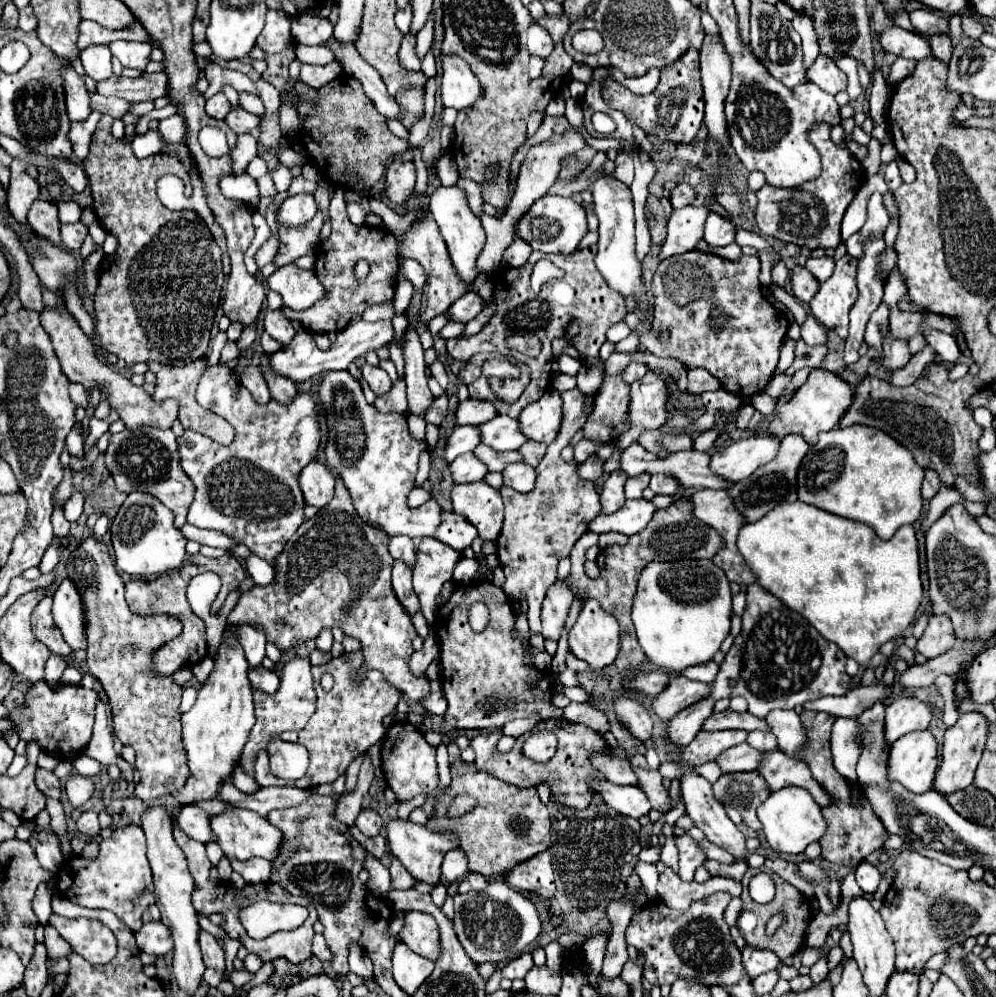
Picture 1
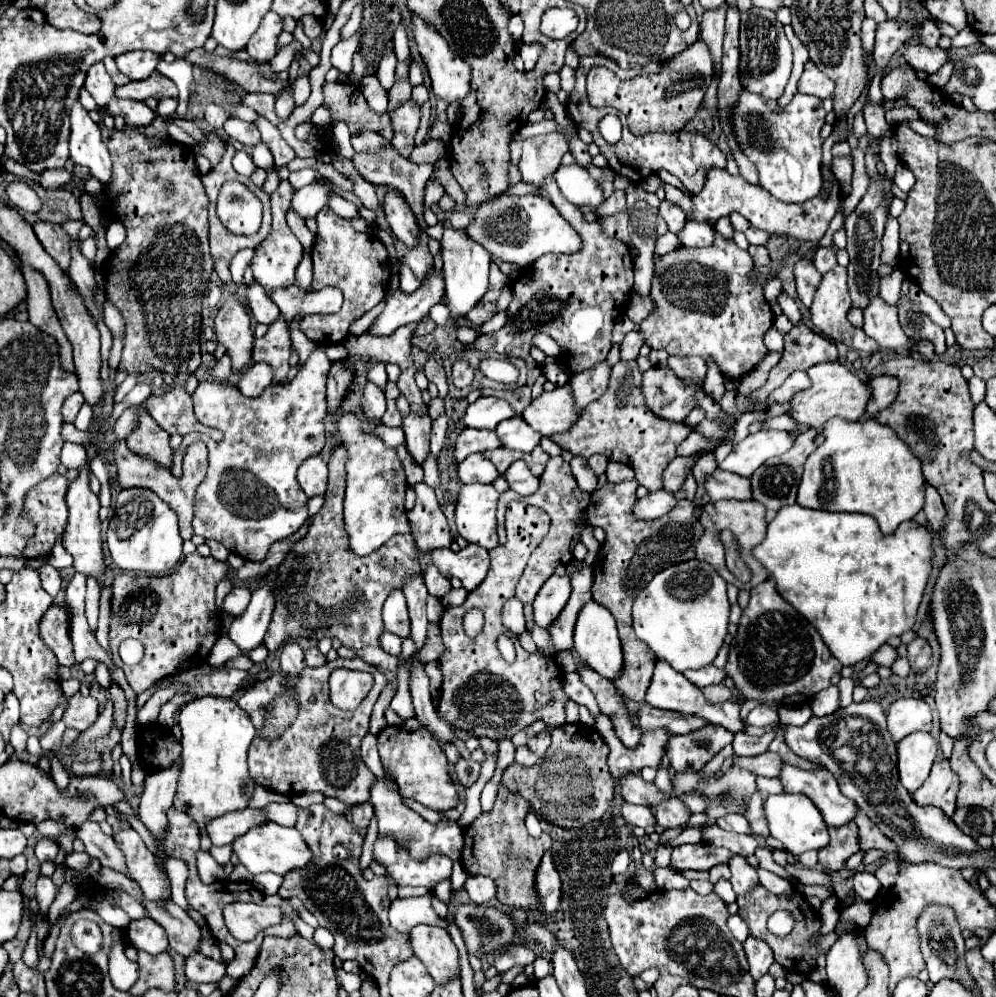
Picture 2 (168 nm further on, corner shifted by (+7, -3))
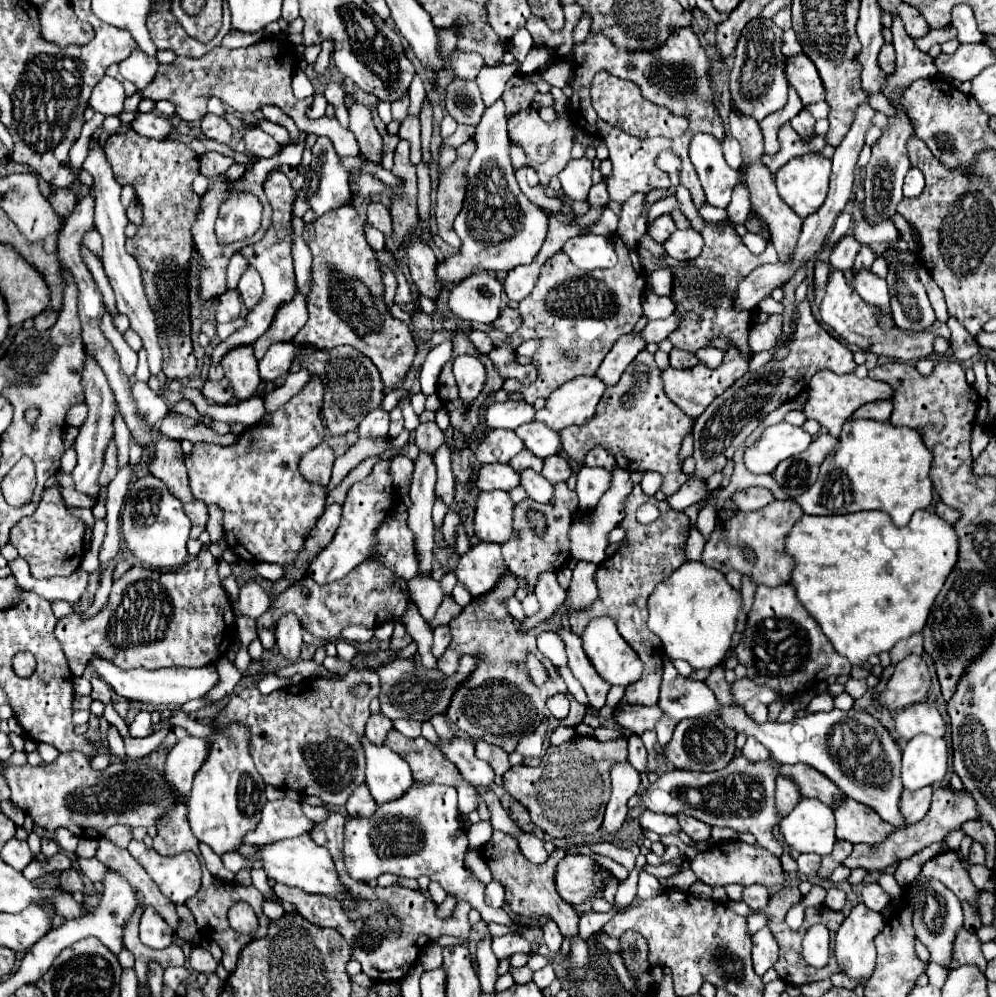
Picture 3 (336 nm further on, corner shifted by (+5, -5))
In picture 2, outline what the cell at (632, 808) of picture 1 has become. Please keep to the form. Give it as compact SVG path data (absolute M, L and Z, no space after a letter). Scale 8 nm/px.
M622 803L622 817L628 825L638 825L638 827L648 827L656 821L650 807L632 805L632 803Z

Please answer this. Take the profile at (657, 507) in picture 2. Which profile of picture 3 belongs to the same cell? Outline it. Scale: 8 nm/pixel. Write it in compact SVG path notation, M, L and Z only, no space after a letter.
M690 477L690 479L682 485L682 489L678 489L678 493L670 495L666 501L668 501L668 505L670 505L672 509L684 511L686 507L690 507L690 505L706 499L708 495L710 495L710 491L708 491L708 487L706 487L706 479Z

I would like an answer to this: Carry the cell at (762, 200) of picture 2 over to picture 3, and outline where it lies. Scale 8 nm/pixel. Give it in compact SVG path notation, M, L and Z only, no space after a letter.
M698 133L690 143L690 159L702 181L708 203L712 207L726 207L738 181L738 171L724 161L722 143L708 133Z

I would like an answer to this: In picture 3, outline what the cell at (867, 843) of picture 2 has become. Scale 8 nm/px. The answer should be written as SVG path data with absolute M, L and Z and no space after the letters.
M934 787L934 795L932 795L932 805L930 811L926 813L926 817L906 829L898 829L896 833L892 833L882 845L854 845L854 851L846 857L846 861L842 863L848 869L864 869L864 871L886 871L892 865L898 865L904 859L910 859L914 853L922 851L924 847L928 847L930 843L938 843L946 837L946 833L950 829L960 829L960 825L968 819L978 817L976 813L976 805L974 799L966 793L966 791L954 791L950 787Z

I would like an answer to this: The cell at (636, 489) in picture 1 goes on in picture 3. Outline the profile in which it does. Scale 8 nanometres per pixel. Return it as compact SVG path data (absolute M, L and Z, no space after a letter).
M646 349L626 367L620 381L608 387L598 403L594 417L584 425L572 425L560 431L564 451L576 461L584 463L586 453L594 445L606 447L614 455L616 464L626 471L658 471L664 475L662 491L666 495L676 493L682 483L688 481L678 467L678 451L682 439L692 431L694 419L690 419L682 409L678 409L668 395L660 379L662 371L656 367L654 355Z

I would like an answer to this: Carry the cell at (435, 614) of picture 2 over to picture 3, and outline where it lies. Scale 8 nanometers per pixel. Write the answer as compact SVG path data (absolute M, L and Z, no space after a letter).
M414 577L412 581L408 581L408 589L414 605L428 623L436 615L442 599L448 595L438 587L438 581L434 581L432 577Z

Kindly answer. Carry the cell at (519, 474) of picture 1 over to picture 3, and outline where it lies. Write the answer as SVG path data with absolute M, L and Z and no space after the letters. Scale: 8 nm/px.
M530 469L522 471L520 477L522 477L522 487L526 489L530 499L534 499L538 503L550 503L552 501L554 485L546 477L542 477L540 473L534 473Z

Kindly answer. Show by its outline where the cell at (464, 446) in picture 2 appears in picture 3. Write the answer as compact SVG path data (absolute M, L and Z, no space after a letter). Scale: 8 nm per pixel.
M494 429L490 431L476 451L478 463L508 463L514 455L524 449L524 443L514 431L508 429Z

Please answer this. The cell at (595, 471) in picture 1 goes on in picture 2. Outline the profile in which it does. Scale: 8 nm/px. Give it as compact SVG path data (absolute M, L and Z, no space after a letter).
M592 455L592 457L588 459L590 469L592 469L598 477L606 471L606 463L608 463L608 457L604 457L604 455Z

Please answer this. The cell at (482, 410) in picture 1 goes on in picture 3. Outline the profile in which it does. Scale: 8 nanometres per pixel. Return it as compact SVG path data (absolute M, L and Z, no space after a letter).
M506 401L506 403L494 403L486 411L486 423L488 427L500 427L500 429L516 429L524 423L534 421L536 409L526 401Z

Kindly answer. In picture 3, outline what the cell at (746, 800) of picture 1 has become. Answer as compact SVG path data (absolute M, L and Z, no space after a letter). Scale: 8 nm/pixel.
M778 777L776 781L776 801L778 801L778 811L782 815L788 815L796 805L798 801L802 799L802 793L800 789L796 787L796 783L792 781L792 777Z

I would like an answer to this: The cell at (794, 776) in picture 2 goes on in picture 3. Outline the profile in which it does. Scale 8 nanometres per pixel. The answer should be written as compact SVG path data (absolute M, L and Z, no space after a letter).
M846 797L846 805L834 809L836 815L836 837L850 843L878 845L890 833L896 831L892 823L886 823L874 809Z

